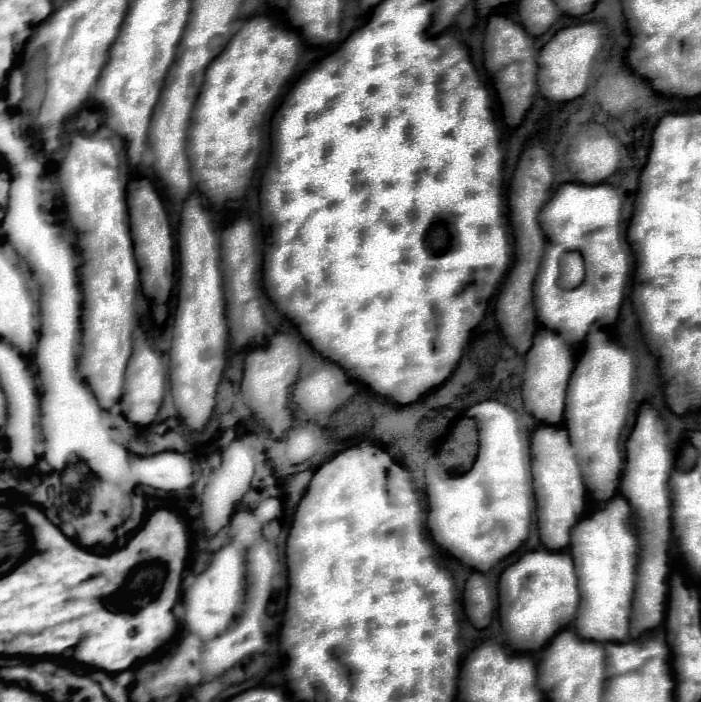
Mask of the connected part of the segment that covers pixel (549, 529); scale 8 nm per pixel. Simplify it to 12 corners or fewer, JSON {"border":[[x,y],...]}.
{"border":[[538,425],[532,477],[542,547],[564,551],[586,489],[564,427]]}

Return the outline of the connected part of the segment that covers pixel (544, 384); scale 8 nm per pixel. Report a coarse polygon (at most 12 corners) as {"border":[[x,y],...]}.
{"border":[[538,329],[526,353],[524,407],[562,423],[574,351]]}

